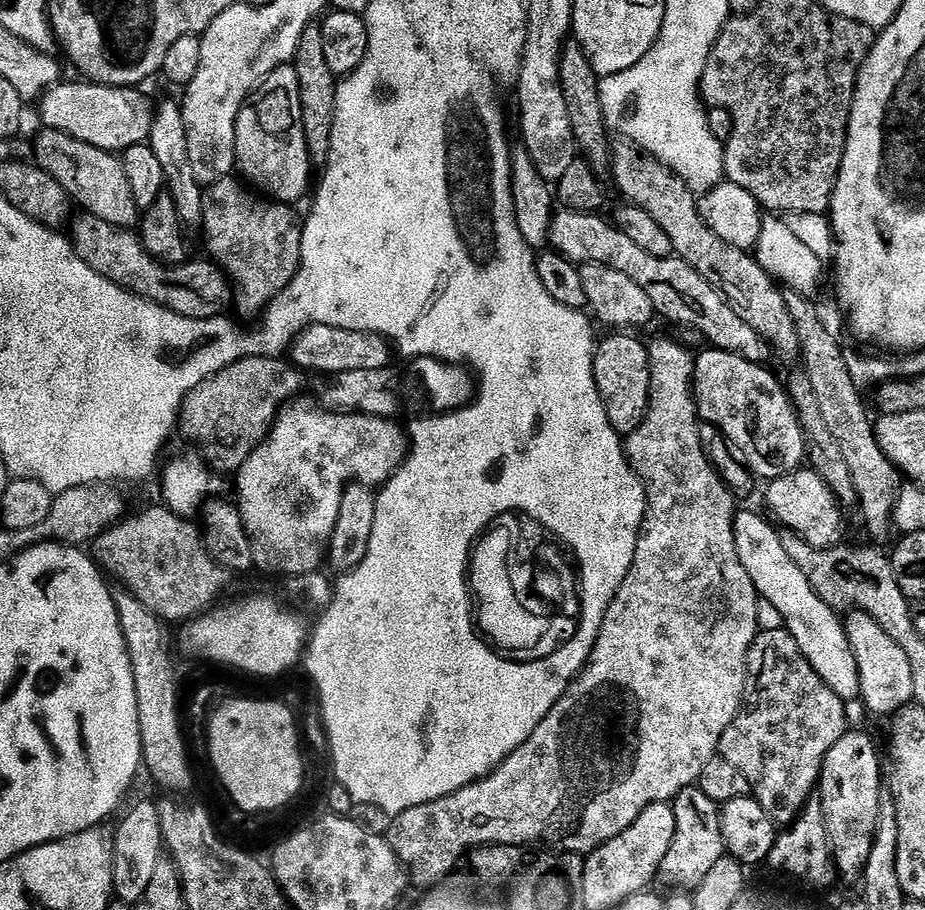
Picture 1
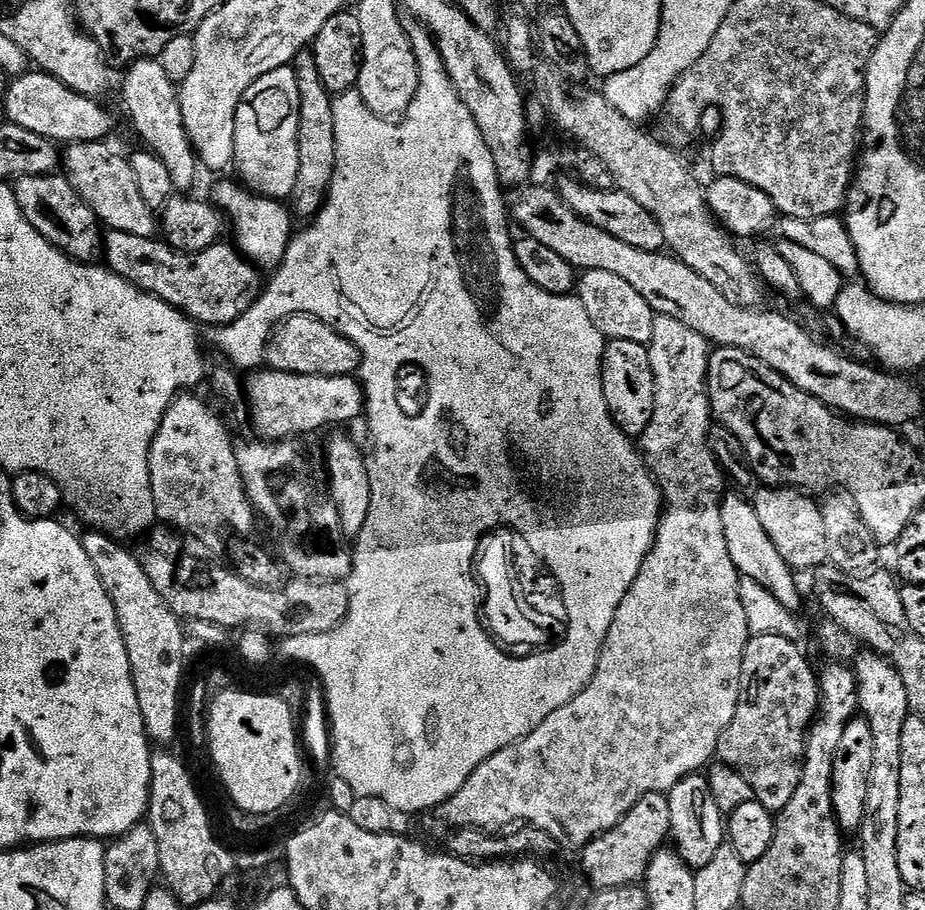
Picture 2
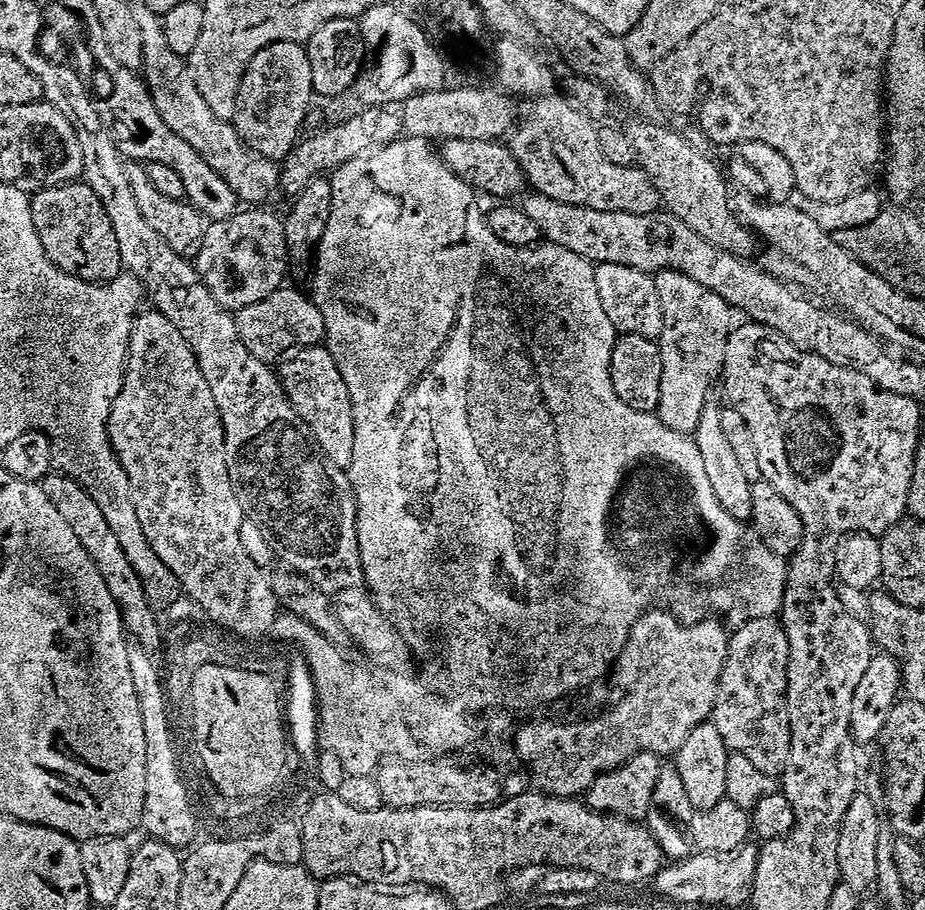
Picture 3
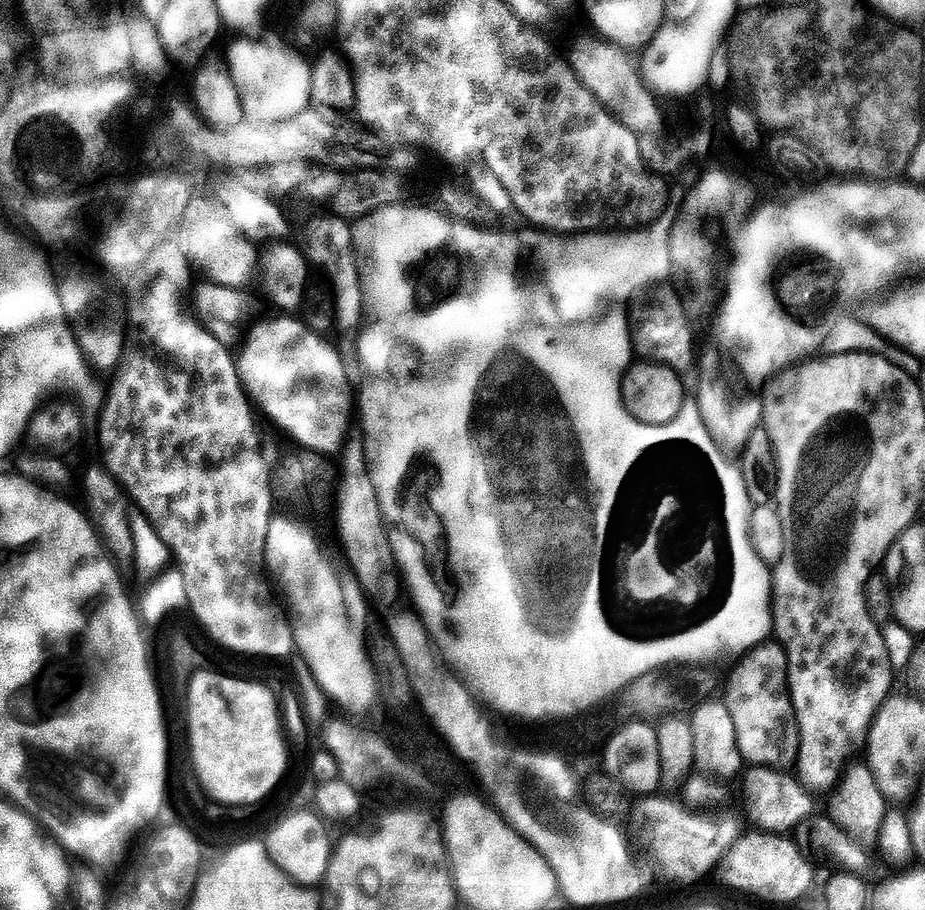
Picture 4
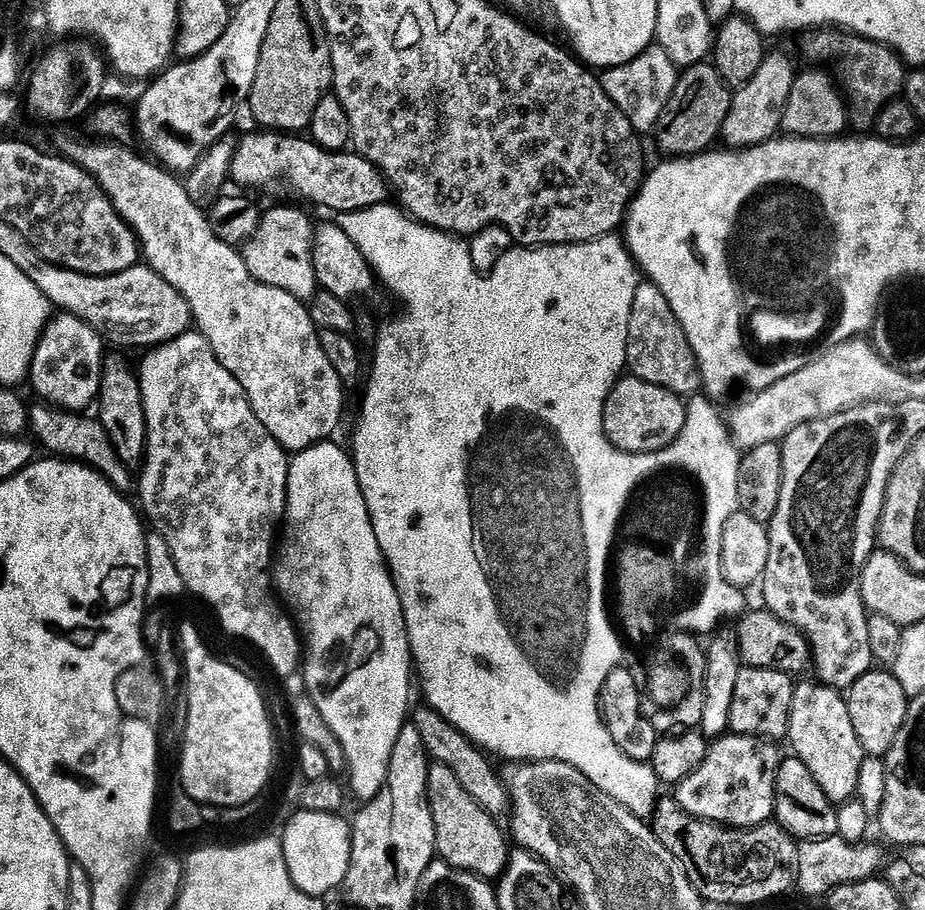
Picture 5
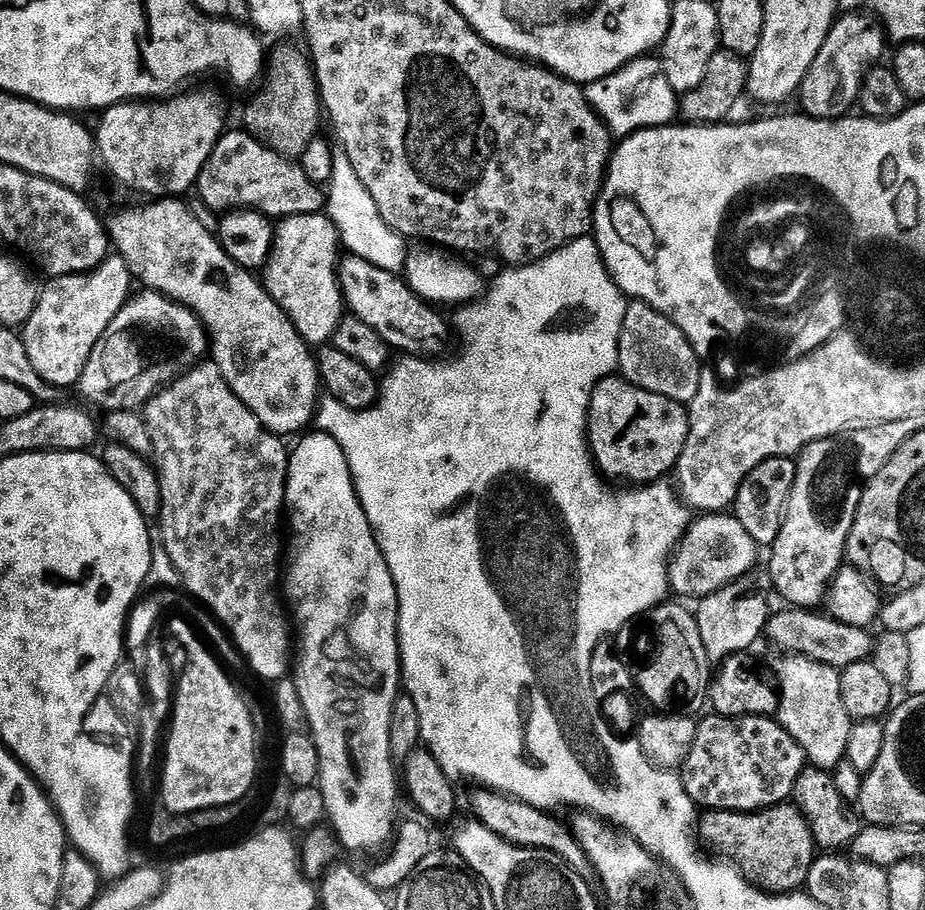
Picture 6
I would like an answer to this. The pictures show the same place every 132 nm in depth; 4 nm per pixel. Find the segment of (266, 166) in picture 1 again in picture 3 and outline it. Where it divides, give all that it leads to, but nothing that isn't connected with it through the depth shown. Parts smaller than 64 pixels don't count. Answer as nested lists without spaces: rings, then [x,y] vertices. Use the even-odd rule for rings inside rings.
[[[271,44],[252,59],[240,87],[240,101],[236,107],[234,125],[238,134],[255,154],[265,156],[275,162],[284,162],[296,151],[302,140],[300,131],[308,120],[308,111],[316,96],[314,74],[310,70],[307,51],[298,44]]]

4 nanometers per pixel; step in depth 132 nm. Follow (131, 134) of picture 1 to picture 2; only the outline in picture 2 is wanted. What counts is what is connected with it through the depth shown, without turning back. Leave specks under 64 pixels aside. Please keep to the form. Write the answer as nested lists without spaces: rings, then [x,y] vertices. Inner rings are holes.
[[[31,71],[13,79],[8,88],[8,116],[13,124],[22,126],[34,134],[53,142],[90,144],[103,141],[112,132],[112,116],[91,96],[83,96],[70,90],[58,78],[47,72]]]

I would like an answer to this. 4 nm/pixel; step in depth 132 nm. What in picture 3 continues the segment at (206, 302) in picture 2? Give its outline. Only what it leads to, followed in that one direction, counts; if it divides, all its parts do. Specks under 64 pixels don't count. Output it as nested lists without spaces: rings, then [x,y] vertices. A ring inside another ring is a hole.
[[[244,210],[231,220],[213,223],[205,235],[199,254],[194,258],[196,273],[204,279],[204,284],[227,312],[241,314],[248,307],[266,302],[285,287],[284,279],[288,276],[288,258],[290,258],[285,221],[266,211],[270,210]]]

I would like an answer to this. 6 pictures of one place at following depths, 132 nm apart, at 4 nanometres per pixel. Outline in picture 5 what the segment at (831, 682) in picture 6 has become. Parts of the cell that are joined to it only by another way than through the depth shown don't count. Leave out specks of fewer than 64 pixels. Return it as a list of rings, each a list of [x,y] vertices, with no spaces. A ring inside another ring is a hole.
[[[811,682],[797,683],[792,690],[792,709],[787,743],[792,743],[794,756],[810,770],[814,781],[825,792],[832,804],[840,806],[856,795],[859,770],[866,757],[864,748],[854,734],[854,722],[850,722],[848,701],[835,687]]]

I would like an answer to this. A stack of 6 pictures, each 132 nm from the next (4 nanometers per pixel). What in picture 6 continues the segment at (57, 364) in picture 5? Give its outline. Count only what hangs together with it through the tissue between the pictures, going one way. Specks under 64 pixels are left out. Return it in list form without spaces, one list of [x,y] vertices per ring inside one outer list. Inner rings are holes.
[[[119,254],[108,259],[93,272],[57,276],[47,281],[48,289],[39,293],[36,309],[22,328],[26,354],[46,383],[68,390],[79,385],[80,375],[95,344],[108,332],[108,327],[133,295],[132,271]]]

